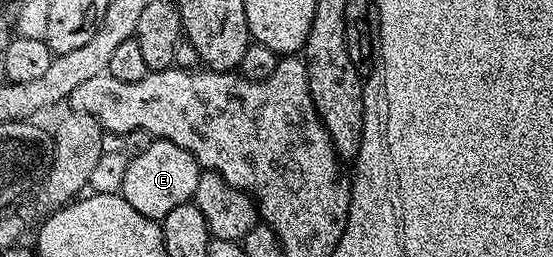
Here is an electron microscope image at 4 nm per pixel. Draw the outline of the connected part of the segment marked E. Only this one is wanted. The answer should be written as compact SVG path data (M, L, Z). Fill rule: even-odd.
M152 140L145 152L134 155L129 162L123 170L121 193L147 218L161 220L173 208L188 205L194 199L201 167L185 148L177 148L177 144L166 140Z

